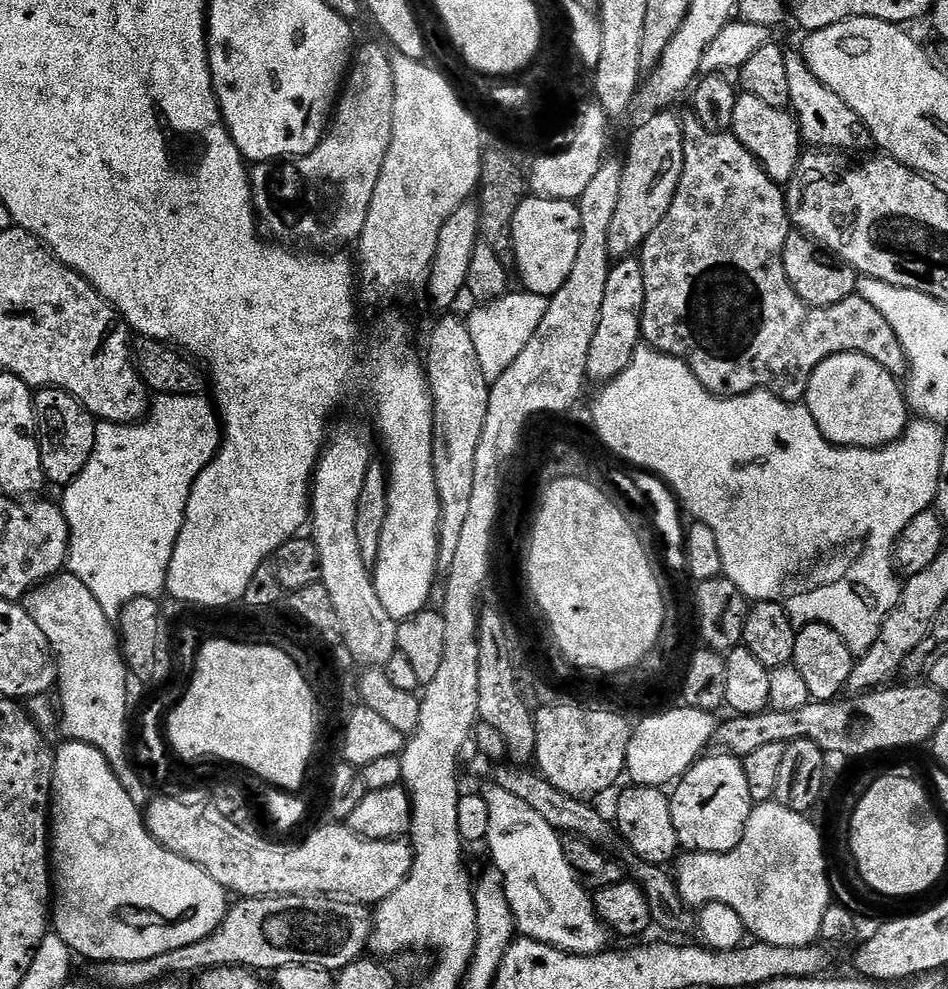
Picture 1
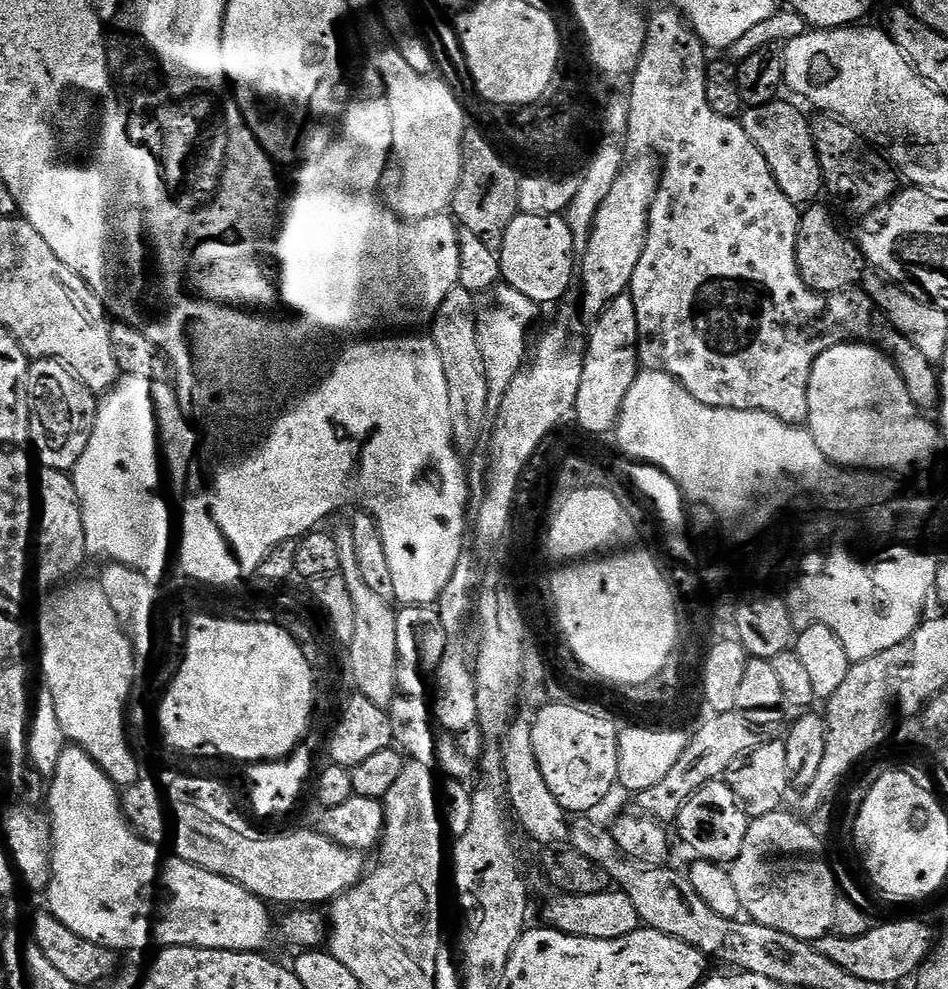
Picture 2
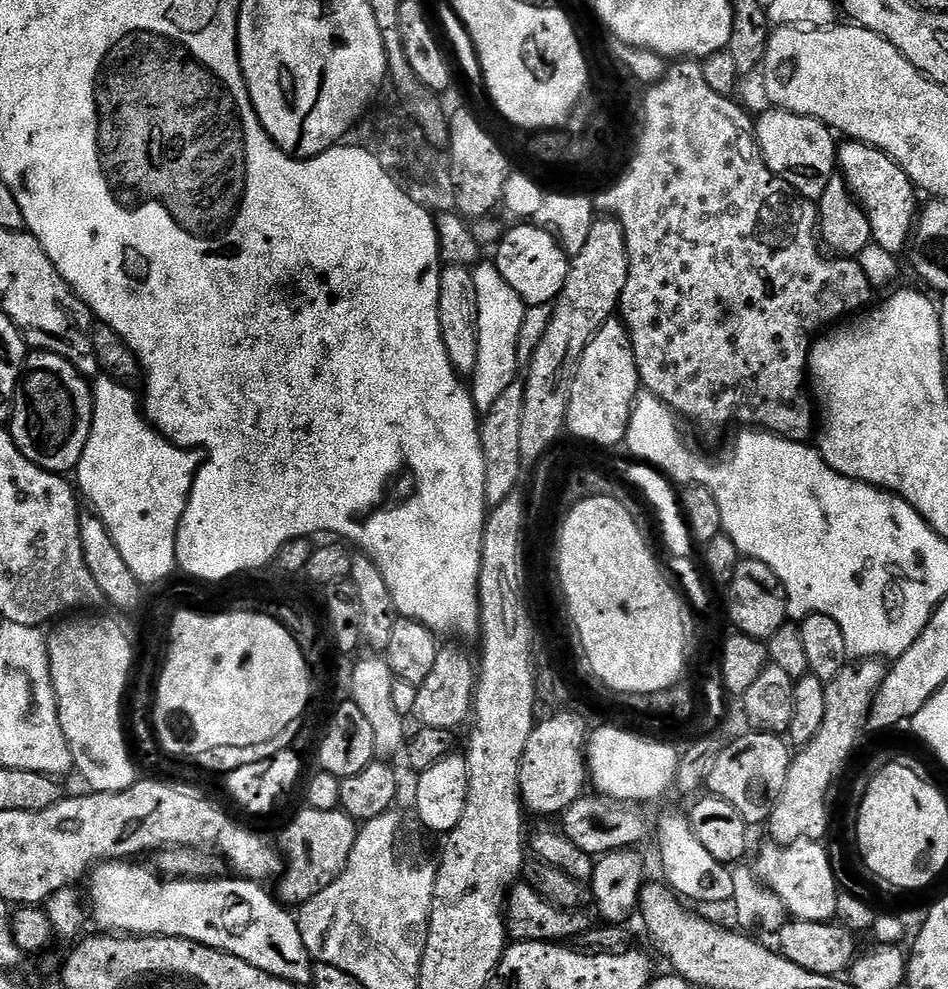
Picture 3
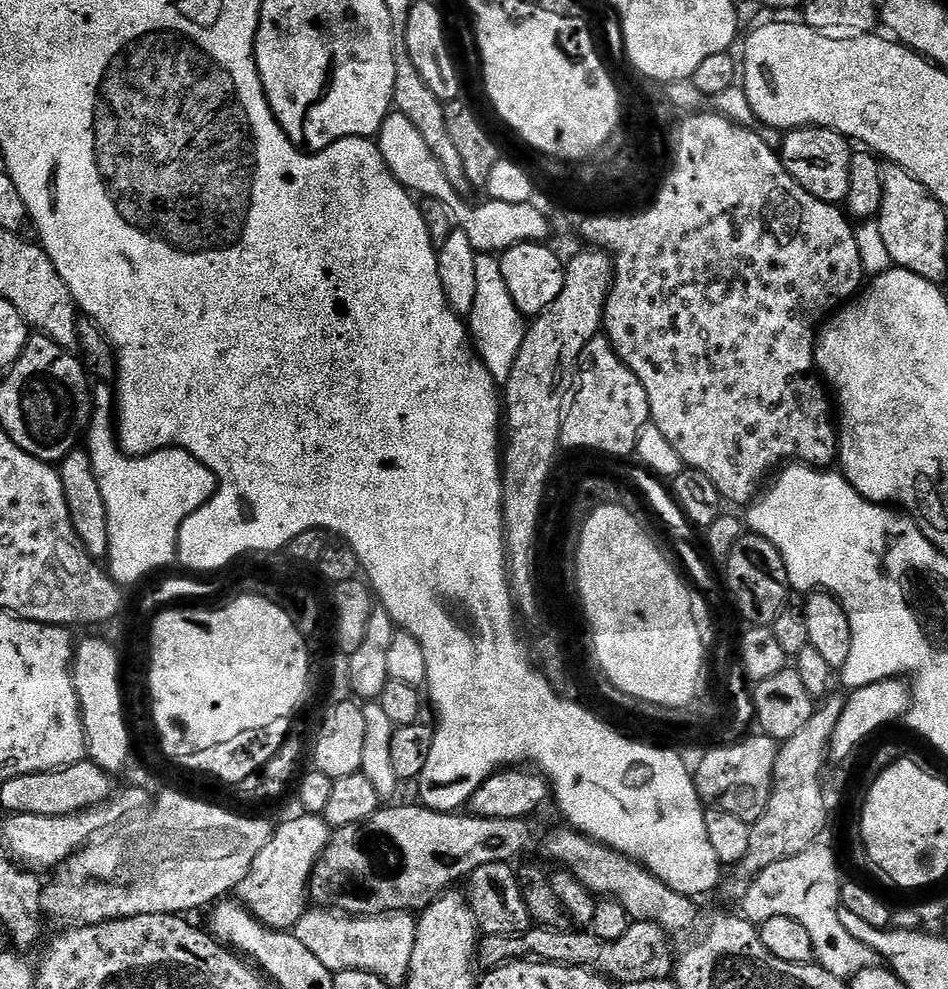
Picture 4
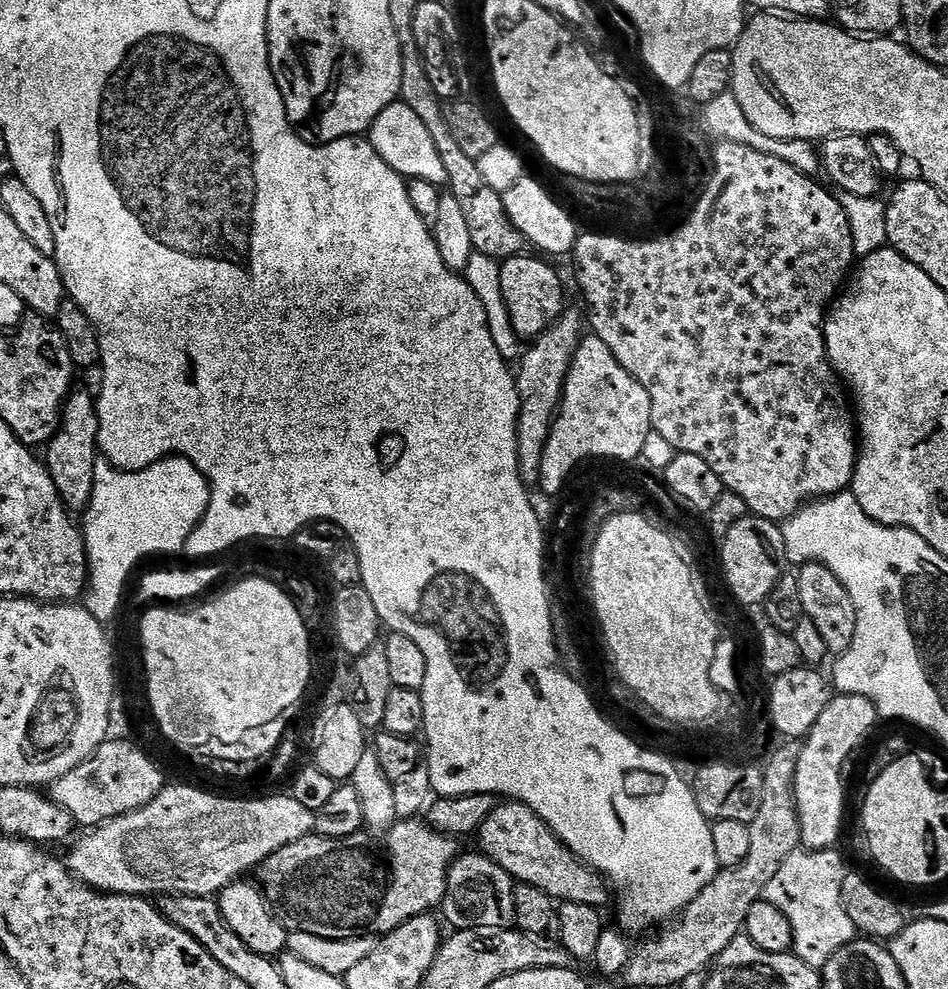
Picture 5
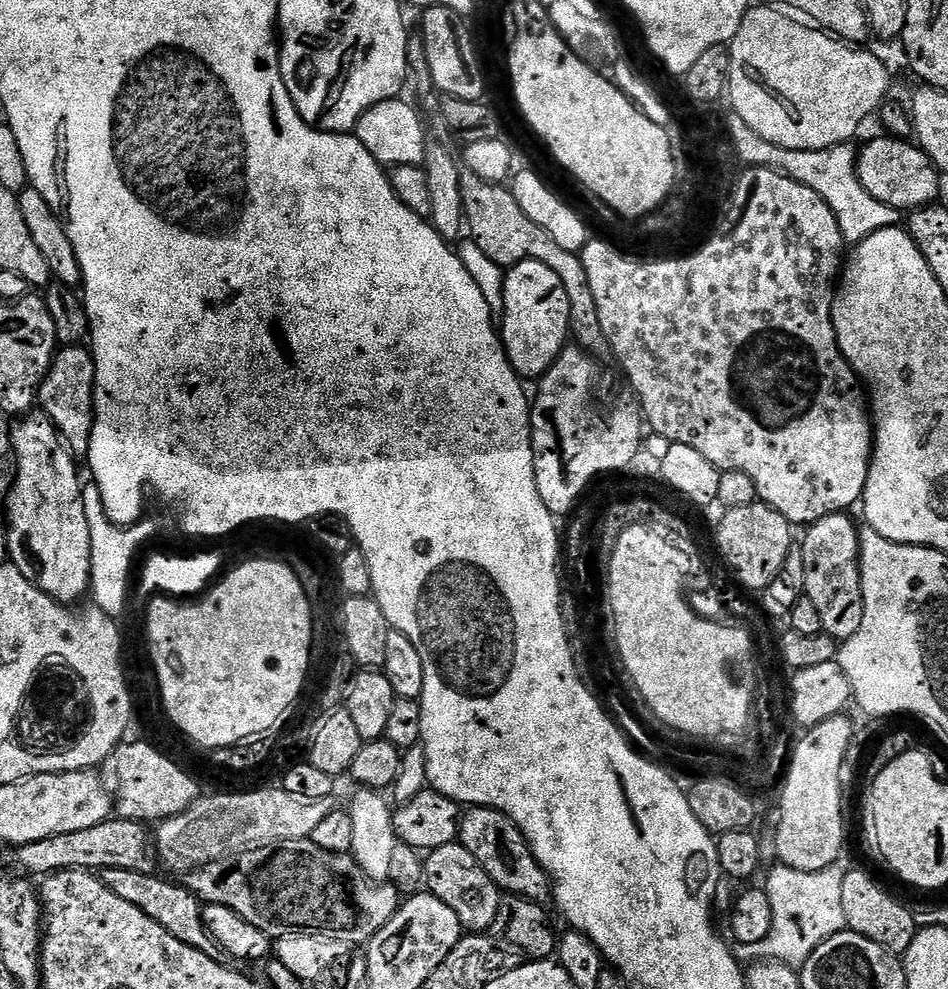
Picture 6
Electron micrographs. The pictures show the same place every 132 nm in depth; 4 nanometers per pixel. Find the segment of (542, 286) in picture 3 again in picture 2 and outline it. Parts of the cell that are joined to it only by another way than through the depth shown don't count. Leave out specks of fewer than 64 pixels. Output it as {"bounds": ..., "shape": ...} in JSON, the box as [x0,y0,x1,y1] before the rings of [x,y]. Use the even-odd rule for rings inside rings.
{"bounds":[498,212,578,306],"shape":[[[520,212],[506,226],[506,238],[502,238],[502,246],[498,250],[500,257],[500,279],[508,284],[518,294],[526,294],[538,306],[552,304],[555,300],[560,300],[568,292],[568,287],[573,287],[574,273],[578,268],[578,255],[574,248],[574,234],[571,233],[570,226],[565,217],[554,213]]]}

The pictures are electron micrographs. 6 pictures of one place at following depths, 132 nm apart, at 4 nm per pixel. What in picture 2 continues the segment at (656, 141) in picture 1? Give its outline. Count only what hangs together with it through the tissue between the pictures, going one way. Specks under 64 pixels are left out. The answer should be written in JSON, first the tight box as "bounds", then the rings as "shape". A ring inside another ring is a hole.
{"bounds":[578,155,662,318],"shape":[[[655,155],[636,156],[627,161],[610,189],[610,194],[602,199],[598,206],[597,216],[594,218],[593,228],[590,230],[589,242],[586,250],[578,260],[578,288],[584,291],[584,312],[589,318],[600,315],[614,298],[625,295],[629,291],[634,278],[634,266],[638,266],[638,258],[642,258],[642,250],[646,246],[648,233],[648,215],[656,187],[660,183],[662,164]]]}

